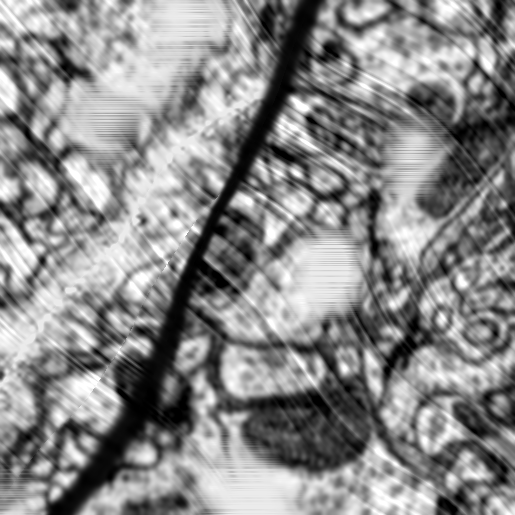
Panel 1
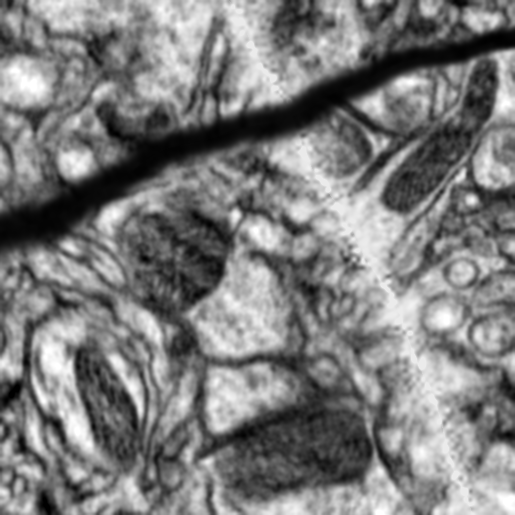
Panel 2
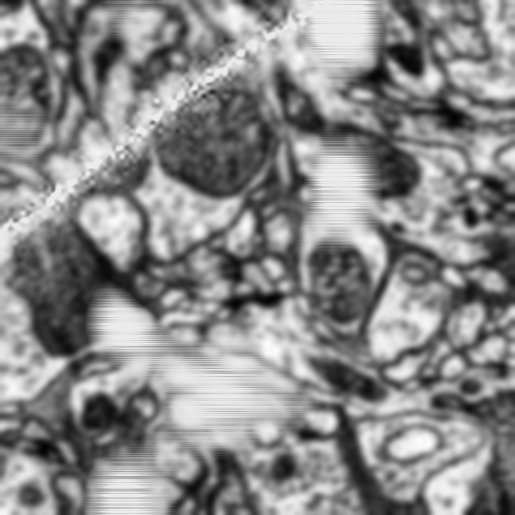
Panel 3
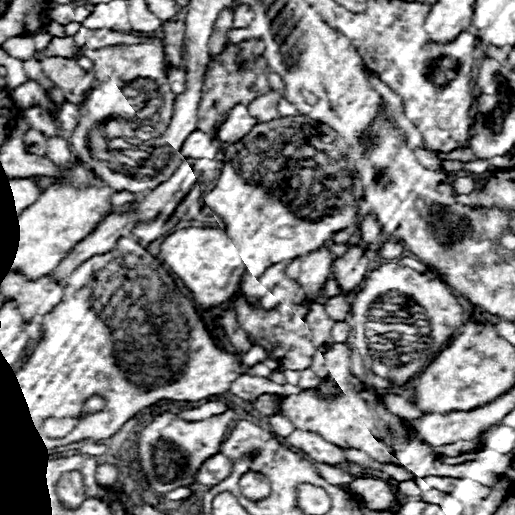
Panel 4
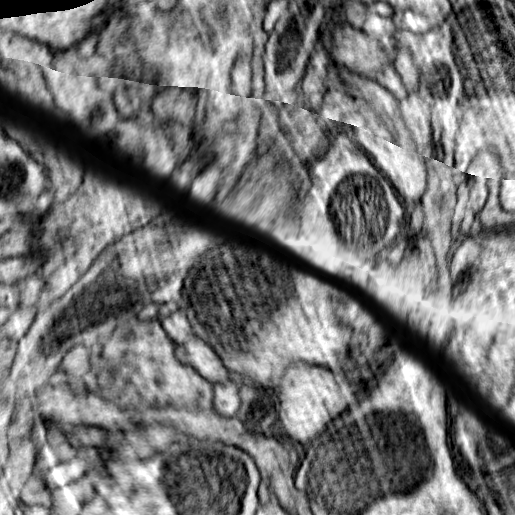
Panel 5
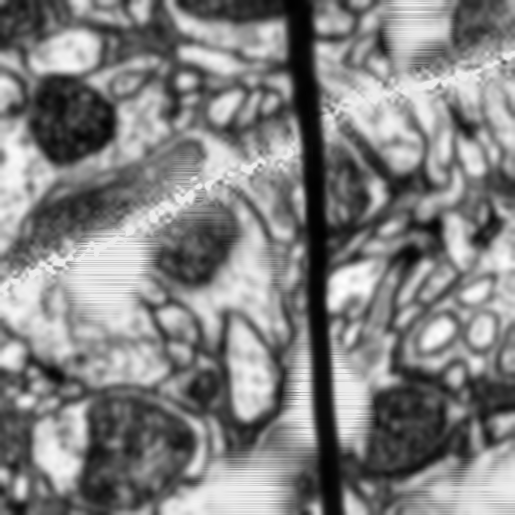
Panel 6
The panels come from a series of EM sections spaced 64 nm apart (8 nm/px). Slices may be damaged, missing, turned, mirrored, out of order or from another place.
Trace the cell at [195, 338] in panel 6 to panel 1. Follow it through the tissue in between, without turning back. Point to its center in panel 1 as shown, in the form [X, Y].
[120, 323]

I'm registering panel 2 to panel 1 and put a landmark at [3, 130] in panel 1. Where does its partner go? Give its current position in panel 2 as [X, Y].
[15, 121]

